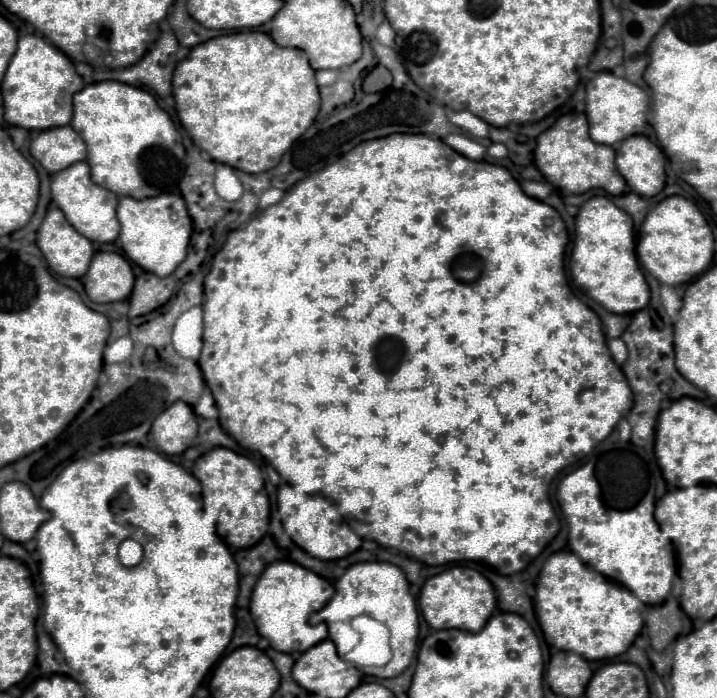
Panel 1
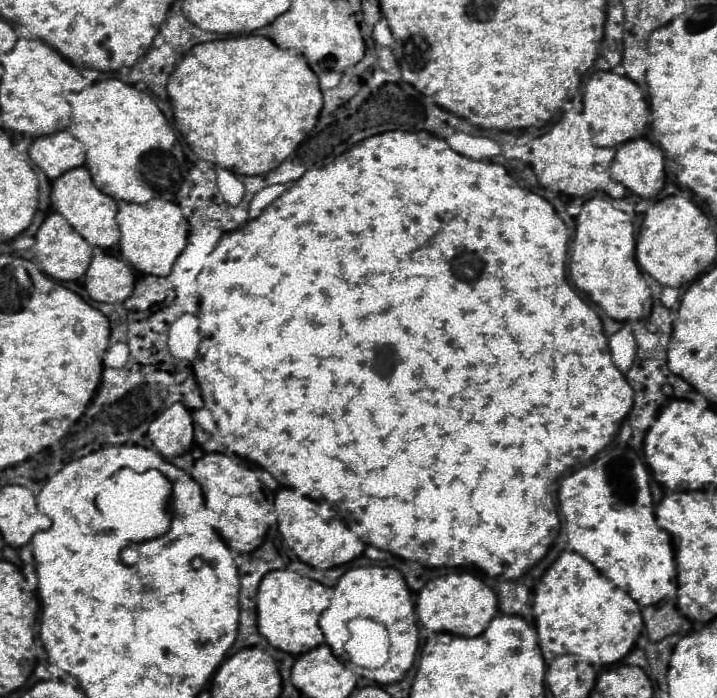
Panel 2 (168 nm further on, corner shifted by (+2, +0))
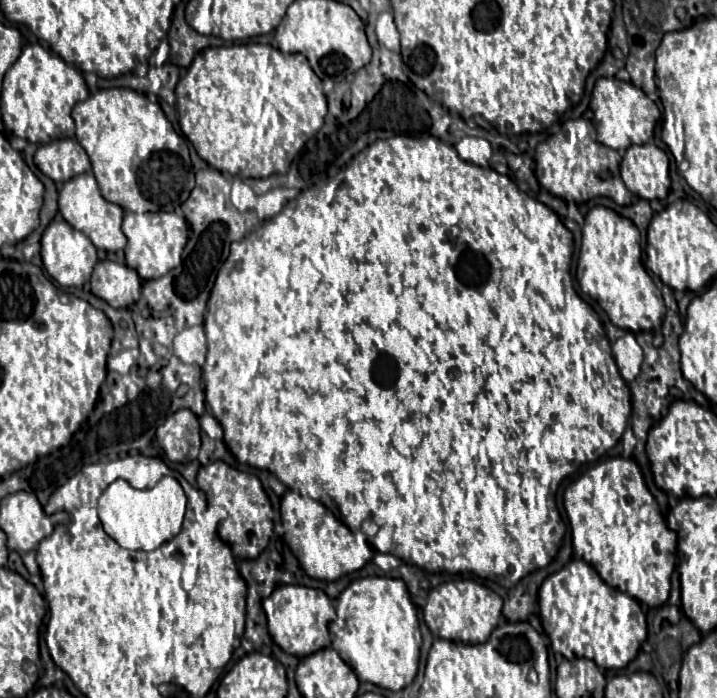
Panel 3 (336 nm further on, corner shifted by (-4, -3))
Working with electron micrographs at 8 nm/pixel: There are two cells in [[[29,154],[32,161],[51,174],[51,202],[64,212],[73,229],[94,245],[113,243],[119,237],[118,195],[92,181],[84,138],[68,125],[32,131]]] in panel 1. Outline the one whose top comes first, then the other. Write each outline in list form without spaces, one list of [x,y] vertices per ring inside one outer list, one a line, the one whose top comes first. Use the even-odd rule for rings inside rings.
[[[68,125],[32,131],[29,154],[48,174],[55,174],[70,165],[87,160],[84,138]]]
[[[79,161],[51,174],[51,202],[64,212],[73,229],[87,237],[94,245],[113,243],[119,237],[120,223],[117,219],[119,197],[116,193],[104,189],[92,181],[90,167],[85,161]]]

